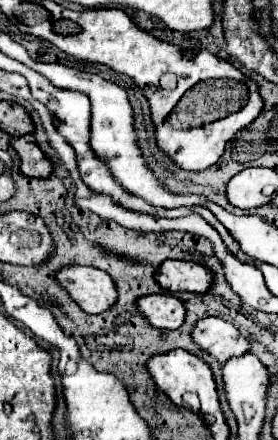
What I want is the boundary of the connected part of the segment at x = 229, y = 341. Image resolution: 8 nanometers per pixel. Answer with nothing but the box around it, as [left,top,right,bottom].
[192,318,250,362]

